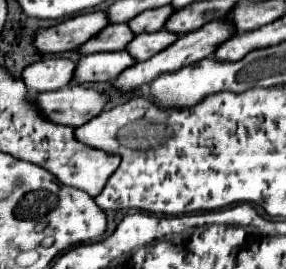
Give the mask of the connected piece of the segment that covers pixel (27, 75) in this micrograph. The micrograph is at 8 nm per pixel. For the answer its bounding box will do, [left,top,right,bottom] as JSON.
[21,59,75,91]

